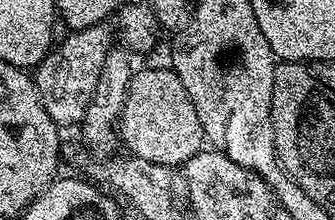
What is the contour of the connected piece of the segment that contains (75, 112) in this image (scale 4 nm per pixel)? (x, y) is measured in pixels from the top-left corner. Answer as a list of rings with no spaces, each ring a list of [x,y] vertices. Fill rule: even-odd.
[[[101,23],[71,31],[36,66],[34,77],[41,104],[59,127],[77,125],[86,116],[86,108],[90,105],[92,94],[95,92],[100,70],[104,66],[104,58],[112,47],[110,34],[105,28],[106,26]]]

